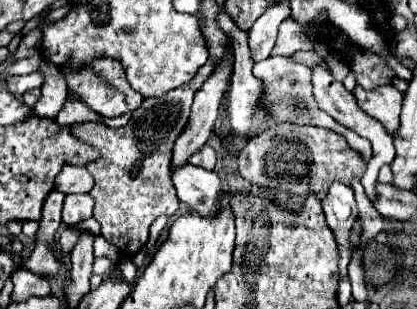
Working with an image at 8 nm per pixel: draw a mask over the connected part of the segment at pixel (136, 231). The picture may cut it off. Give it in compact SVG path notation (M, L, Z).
M207 61L199 69L199 73L183 87L171 89L161 97L143 99L143 103L131 113L131 119L125 127L109 129L103 123L95 123L95 121L93 123L75 123L75 127L73 127L73 133L79 139L93 143L101 151L101 157L87 165L89 173L95 179L95 187L91 189L91 197L95 199L93 217L101 223L101 235L109 243L117 245L121 249L121 253L127 257L133 257L147 243L149 227L159 215L171 217L179 209L179 199L175 195L175 187L171 181L171 149L173 149L173 143L177 139L177 133L183 133L183 127L187 127L187 123L189 123L189 111L191 111L195 91L199 91L201 83L207 79L207 75L211 75L211 71L213 71L213 63Z

